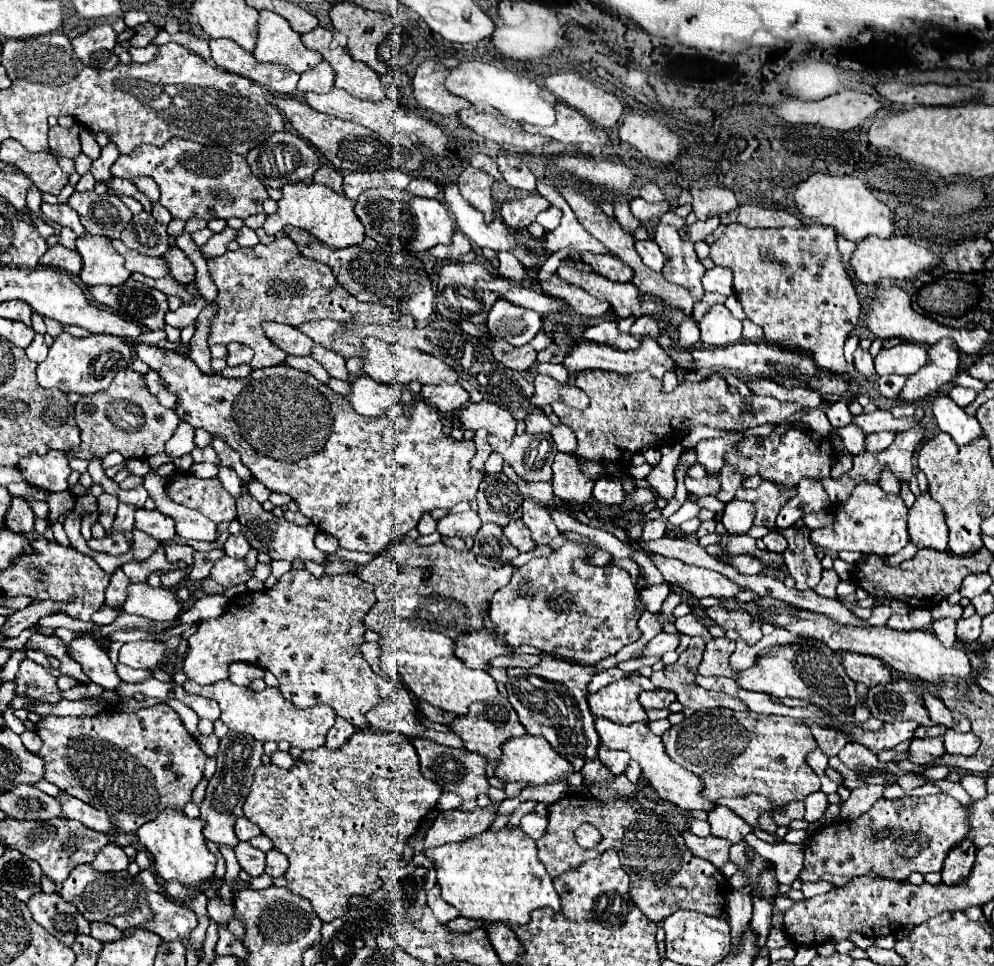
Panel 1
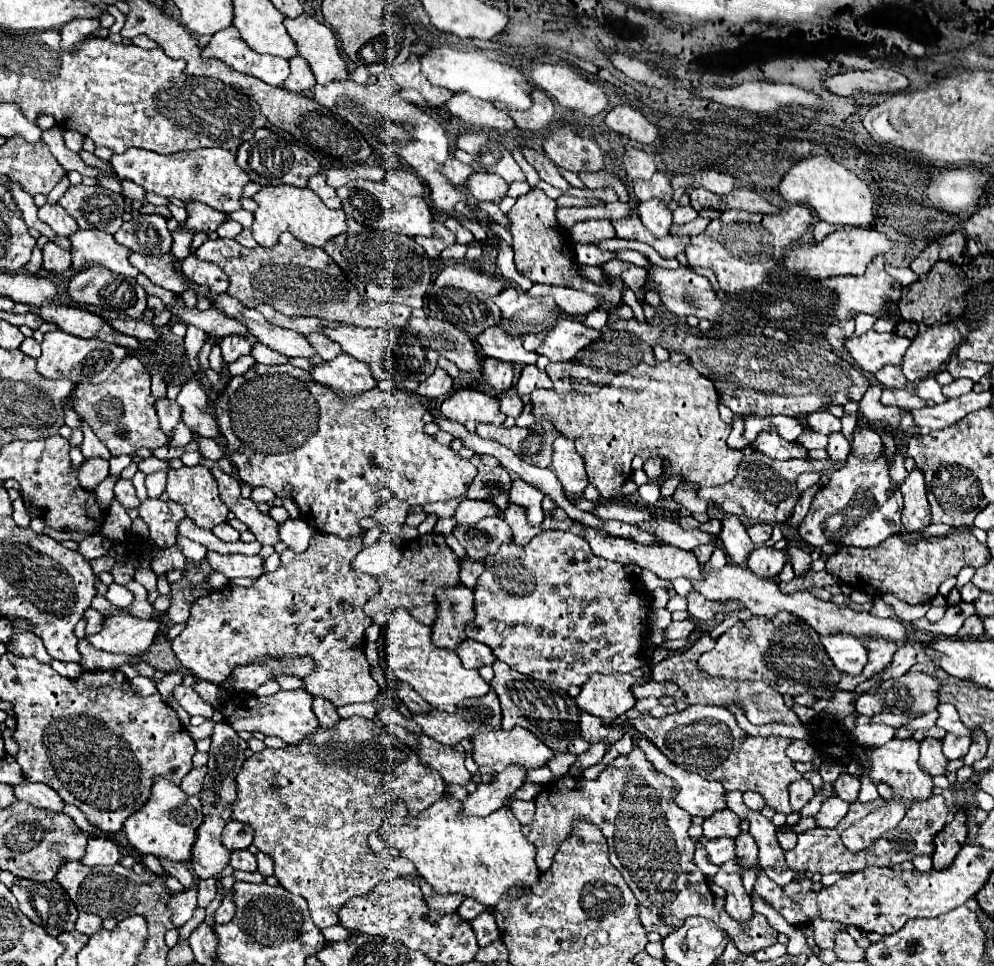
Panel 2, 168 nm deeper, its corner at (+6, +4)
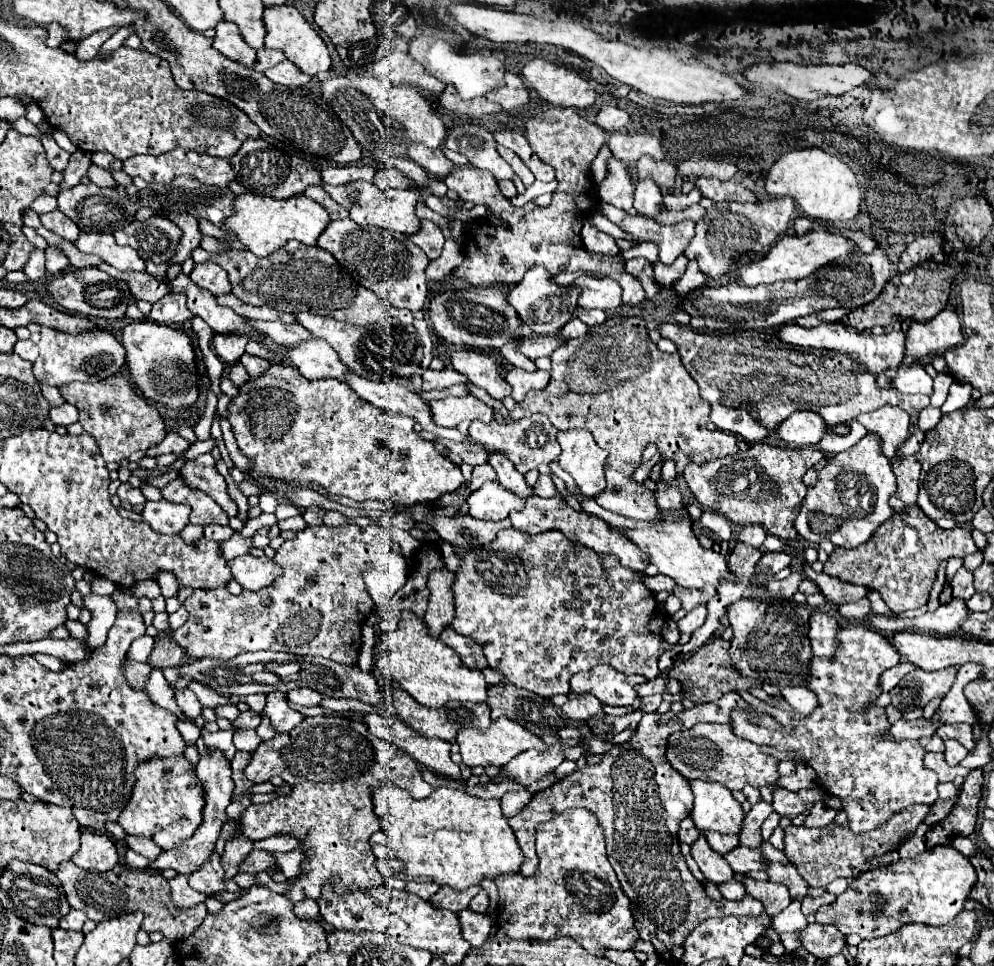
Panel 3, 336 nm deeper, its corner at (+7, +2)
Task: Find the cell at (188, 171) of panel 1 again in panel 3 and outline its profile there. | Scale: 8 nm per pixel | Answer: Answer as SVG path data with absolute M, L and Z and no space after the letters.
M180 147L172 149L172 151L166 151L164 155L134 155L134 157L128 157L124 161L124 171L130 177L134 177L134 175L142 177L148 183L170 183L176 175L182 175L182 173L190 173L196 179L200 179L202 183L218 185L218 187L228 187L228 183L234 179L234 171L232 171L228 159L200 155L196 151L188 151L188 149L180 149Z

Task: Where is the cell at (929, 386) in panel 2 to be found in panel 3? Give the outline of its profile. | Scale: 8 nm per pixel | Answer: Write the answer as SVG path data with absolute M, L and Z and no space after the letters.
M906 361L898 367L892 385L902 393L924 393L932 395L932 377L924 371L918 361Z

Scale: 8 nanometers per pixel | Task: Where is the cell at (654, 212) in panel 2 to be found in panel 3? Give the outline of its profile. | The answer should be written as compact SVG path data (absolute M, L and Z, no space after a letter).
M642 179L636 183L636 191L634 191L634 207L640 215L654 219L660 209L662 209L662 193L656 187L656 183L652 183L652 179Z

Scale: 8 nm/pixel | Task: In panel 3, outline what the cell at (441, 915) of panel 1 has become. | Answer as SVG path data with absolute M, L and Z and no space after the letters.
M442 887L436 895L432 895L432 905L434 907L442 907L448 911L462 911L468 907L468 903L472 901L472 897L480 891L480 887L468 887L468 891L452 891L452 887Z

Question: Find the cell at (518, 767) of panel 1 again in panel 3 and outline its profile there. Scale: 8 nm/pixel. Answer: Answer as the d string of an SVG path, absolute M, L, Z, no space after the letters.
M504 717L492 721L486 731L480 731L480 729L460 729L458 735L456 735L456 743L460 747L460 755L462 755L464 765L468 765L468 767L476 767L476 765L482 765L482 767L488 767L488 765L502 767L512 757L520 755L522 751L526 751L530 747L536 747L536 749L544 747L544 741L538 735L534 735L528 729L520 727L516 721L504 719Z

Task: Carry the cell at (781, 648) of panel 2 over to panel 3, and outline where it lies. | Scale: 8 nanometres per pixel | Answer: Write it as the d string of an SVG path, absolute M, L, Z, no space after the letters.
M742 597L728 605L728 621L734 629L730 645L730 661L738 673L772 683L776 687L804 685L808 681L808 663L812 659L808 641L808 617L806 605L792 599L752 599Z

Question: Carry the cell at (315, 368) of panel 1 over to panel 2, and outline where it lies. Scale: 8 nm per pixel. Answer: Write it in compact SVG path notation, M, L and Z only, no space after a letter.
M255 345L251 355L255 357L257 363L263 363L263 365L283 365L289 361L289 357L285 357L281 353L273 353L273 349L269 349L265 345Z

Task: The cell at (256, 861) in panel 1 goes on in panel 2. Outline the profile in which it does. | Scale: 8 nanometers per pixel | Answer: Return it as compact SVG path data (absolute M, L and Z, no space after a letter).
M237 849L237 853L231 853L229 865L233 869L243 869L243 871L257 871L257 861L255 855L247 849Z

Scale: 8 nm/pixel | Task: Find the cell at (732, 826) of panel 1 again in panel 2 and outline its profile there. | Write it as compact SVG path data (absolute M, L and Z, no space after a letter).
M723 809L721 813L713 813L713 817L707 817L703 821L703 835L709 839L737 837L741 833L739 823L741 819L731 809Z

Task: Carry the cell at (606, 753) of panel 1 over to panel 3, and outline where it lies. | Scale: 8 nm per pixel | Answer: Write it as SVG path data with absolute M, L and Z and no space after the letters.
M568 693L568 701L562 705L562 711L566 713L568 719L574 721L582 721L586 723L590 717L604 717L604 711L600 707L600 701L594 695L576 695L576 693Z

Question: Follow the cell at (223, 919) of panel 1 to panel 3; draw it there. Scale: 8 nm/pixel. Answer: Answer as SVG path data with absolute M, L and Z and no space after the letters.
M126 835L126 845L130 847L130 849L134 849L136 853L140 853L140 855L144 855L144 857L148 857L148 859L156 859L158 855L160 855L160 847L156 847L150 839L144 839L144 837L132 837L132 835Z

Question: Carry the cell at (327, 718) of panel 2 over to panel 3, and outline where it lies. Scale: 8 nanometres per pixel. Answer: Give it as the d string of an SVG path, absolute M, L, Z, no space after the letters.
M302 687L302 689L294 689L294 691L288 691L286 697L298 705L306 705L306 707L316 707L320 701L322 701L322 695L318 691L312 691L308 687Z

